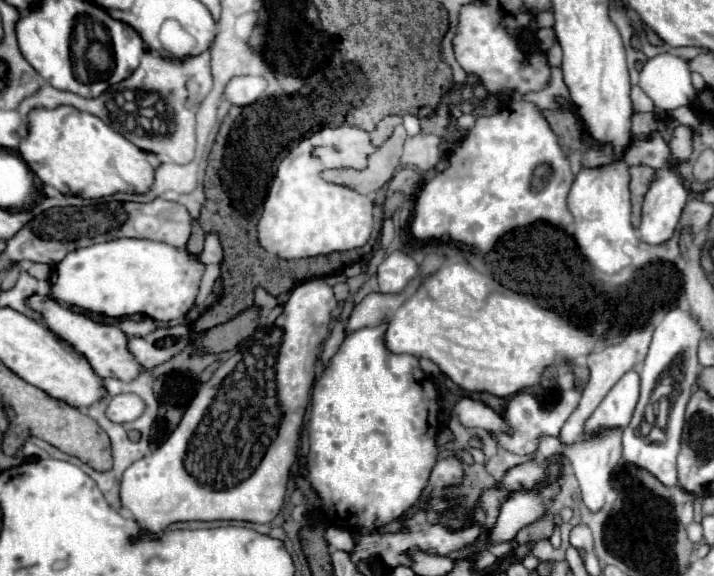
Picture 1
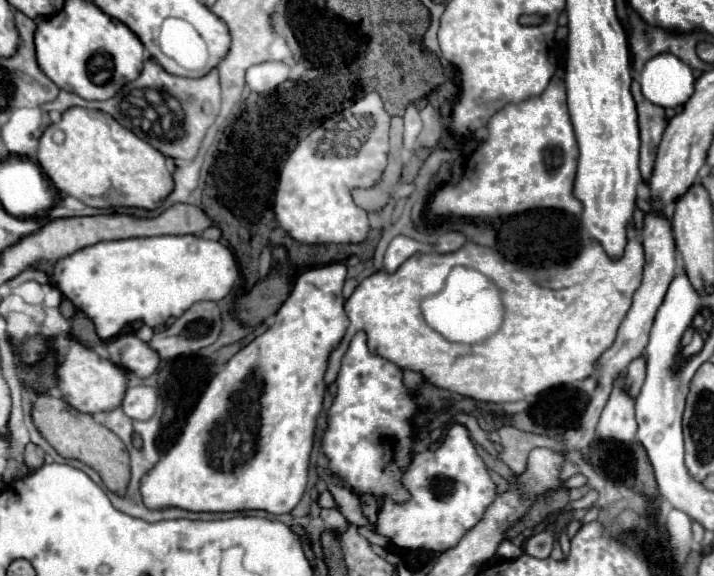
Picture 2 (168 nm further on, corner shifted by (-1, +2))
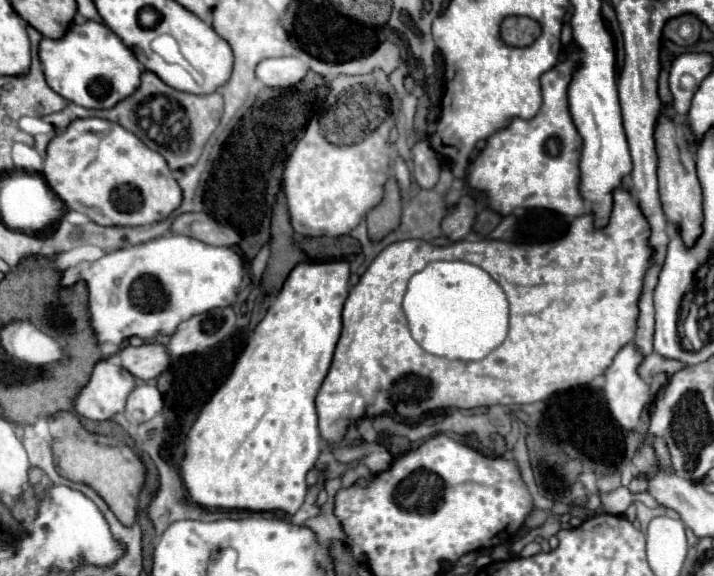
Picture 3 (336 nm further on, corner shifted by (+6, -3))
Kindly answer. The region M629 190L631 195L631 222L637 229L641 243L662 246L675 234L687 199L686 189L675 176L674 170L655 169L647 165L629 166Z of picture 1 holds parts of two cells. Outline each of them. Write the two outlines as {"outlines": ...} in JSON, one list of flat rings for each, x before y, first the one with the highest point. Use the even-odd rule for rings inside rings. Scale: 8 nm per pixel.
{"outlines":[[[647,165,629,166,629,190,631,195,631,222,638,227,641,218,641,209,644,197,650,185,656,180,657,169]],[[657,169,656,180,650,185,650,189,648,189,646,197,644,197,640,223,636,228,641,243,645,242,650,246,662,246,675,234,678,234,678,224,687,199,689,199,687,191,675,176,674,170]]]}

